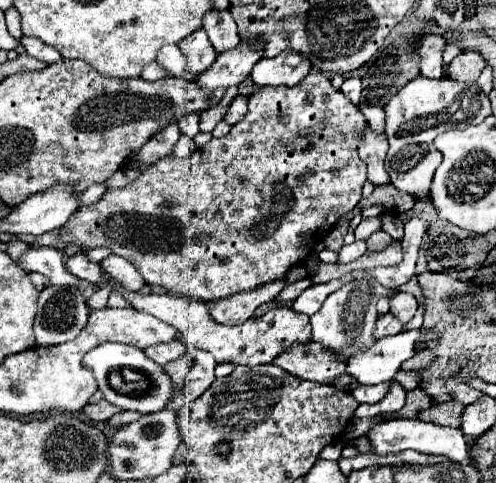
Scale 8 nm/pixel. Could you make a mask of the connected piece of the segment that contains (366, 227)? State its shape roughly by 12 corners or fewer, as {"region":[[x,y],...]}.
{"region":[[363,218],[355,228],[357,240],[367,240],[379,228],[379,218]]}

